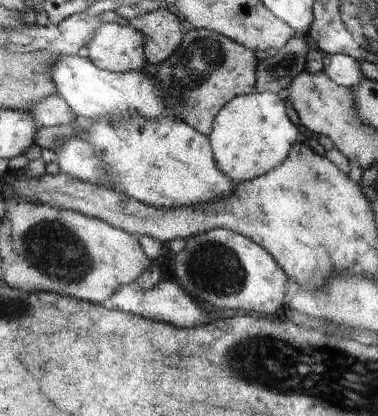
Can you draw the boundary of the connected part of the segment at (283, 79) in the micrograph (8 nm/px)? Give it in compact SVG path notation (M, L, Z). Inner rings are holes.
M293 36L273 57L257 62L257 92L281 93L306 71L307 54L312 43L306 37Z

